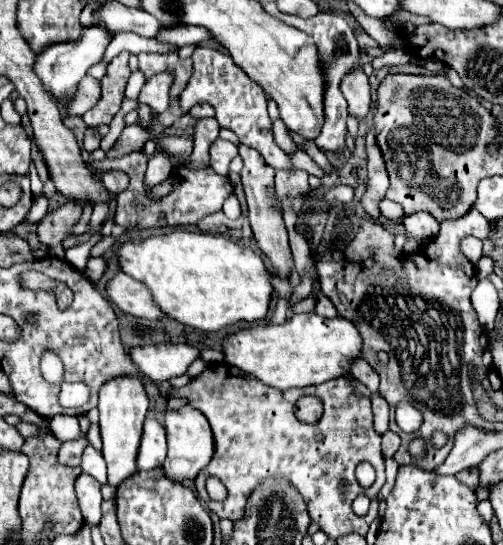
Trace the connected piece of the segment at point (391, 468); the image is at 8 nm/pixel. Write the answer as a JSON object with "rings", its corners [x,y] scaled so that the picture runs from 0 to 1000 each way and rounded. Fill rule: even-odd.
{"rings":[[[771,840],[767,844],[767,888],[759,892],[759,899],[755,899],[755,917],[763,917],[771,906],[775,906],[775,899],[783,895],[783,881],[787,881],[787,866],[791,866],[791,851],[779,844],[779,840]]]}

